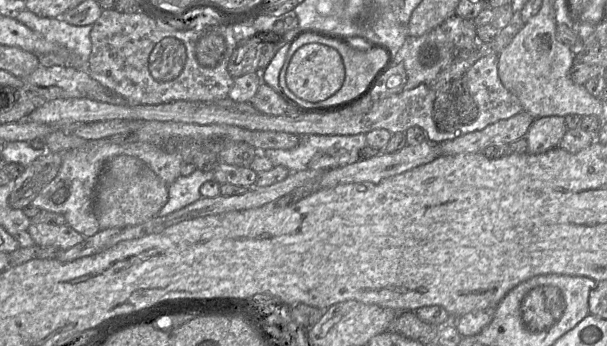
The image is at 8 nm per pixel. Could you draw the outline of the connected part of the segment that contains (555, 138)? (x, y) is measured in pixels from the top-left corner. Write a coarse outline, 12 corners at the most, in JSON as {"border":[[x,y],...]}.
{"border":[[565,117],[536,118],[526,135],[528,153],[559,147]]}

